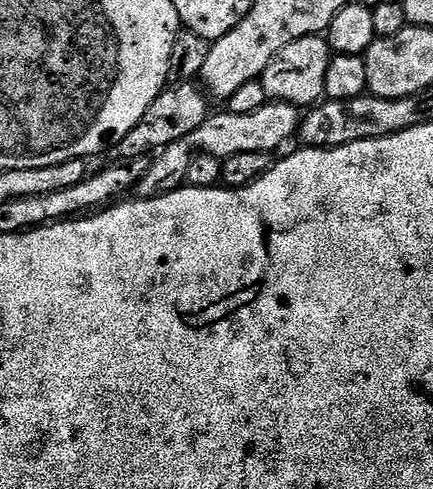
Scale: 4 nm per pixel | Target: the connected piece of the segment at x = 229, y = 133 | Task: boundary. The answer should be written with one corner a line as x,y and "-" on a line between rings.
269,100
262,108
258,108
258,112
250,112
247,116
238,116
227,112
209,113
202,128
194,128
194,132
190,132
190,136
170,144
151,159
153,162
149,164
148,171
139,175
134,187
135,193
142,198
157,198
163,194
169,194
172,190
180,189
188,182
188,169
192,158
198,152
221,160
230,156
238,156
238,152
272,154
279,146
284,146
291,138
297,137
301,119
302,114
297,107
288,102
275,100

